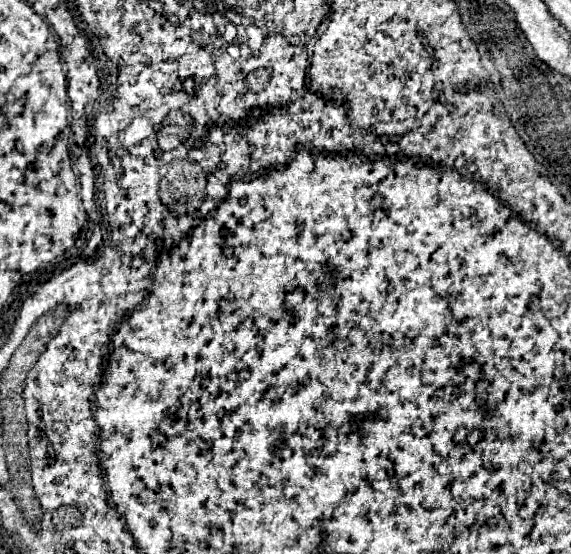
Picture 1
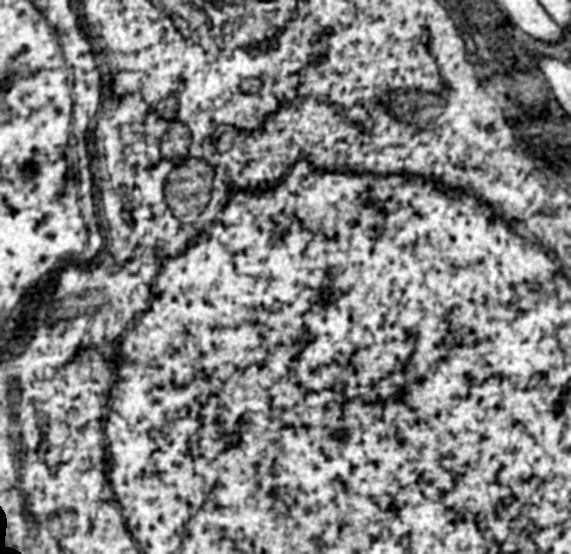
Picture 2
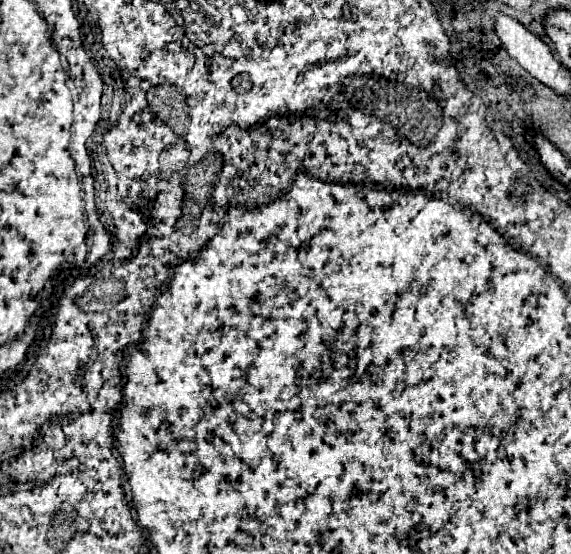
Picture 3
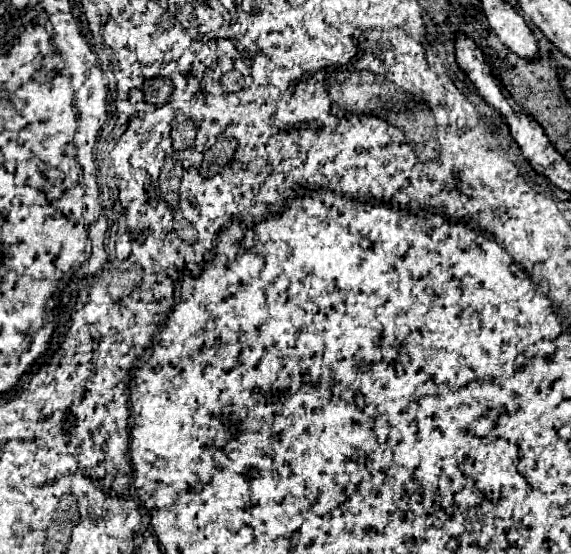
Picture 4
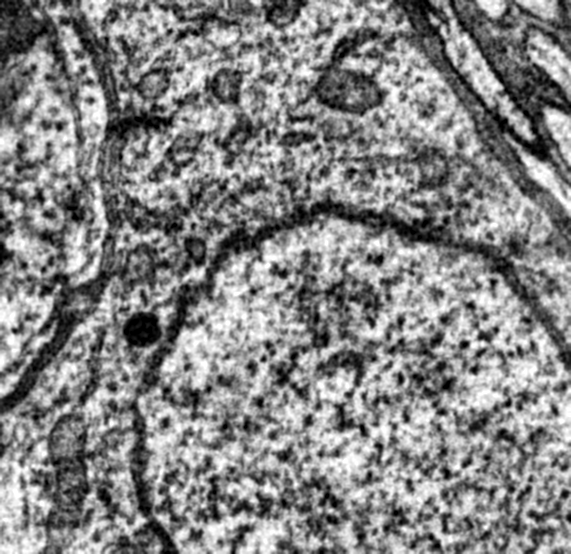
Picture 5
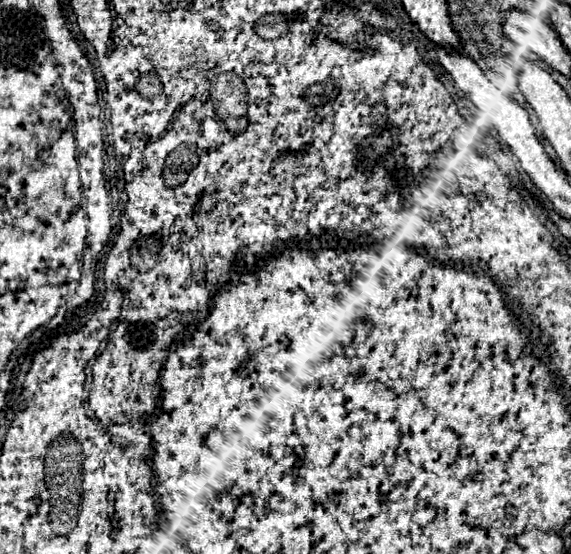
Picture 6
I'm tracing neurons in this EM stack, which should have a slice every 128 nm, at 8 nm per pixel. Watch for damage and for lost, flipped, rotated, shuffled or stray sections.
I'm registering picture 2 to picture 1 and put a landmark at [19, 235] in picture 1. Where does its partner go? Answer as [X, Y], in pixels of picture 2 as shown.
[19, 235]

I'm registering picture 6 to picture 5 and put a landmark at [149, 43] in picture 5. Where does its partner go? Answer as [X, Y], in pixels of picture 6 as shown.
[146, 47]

